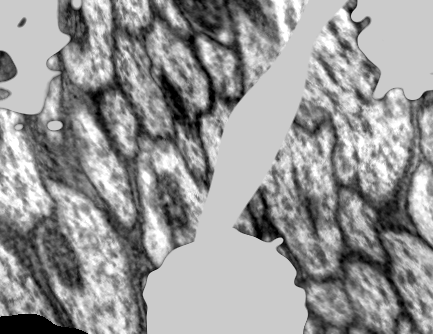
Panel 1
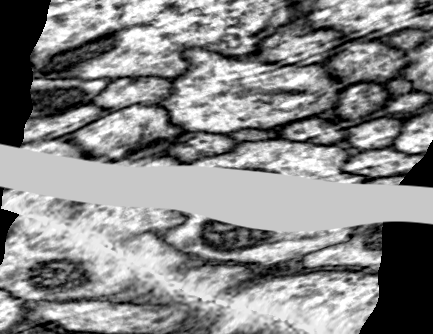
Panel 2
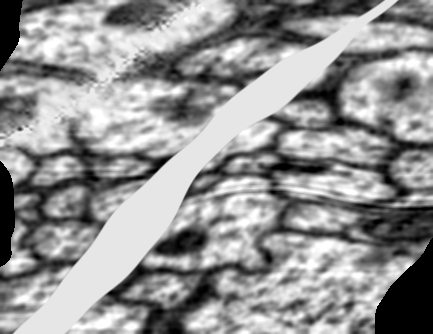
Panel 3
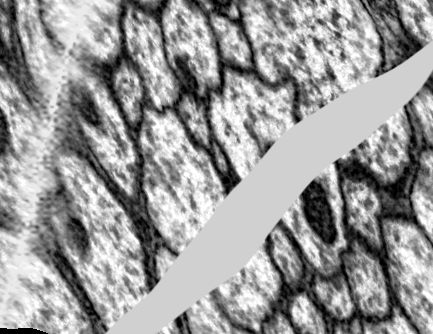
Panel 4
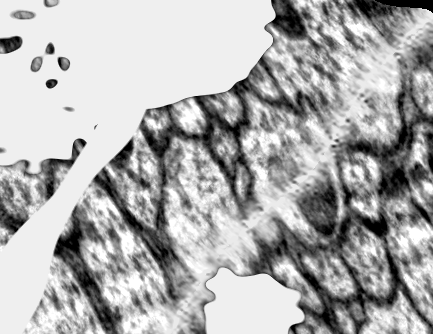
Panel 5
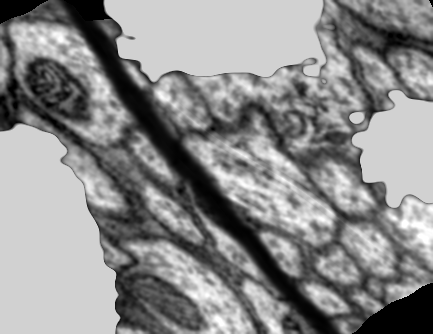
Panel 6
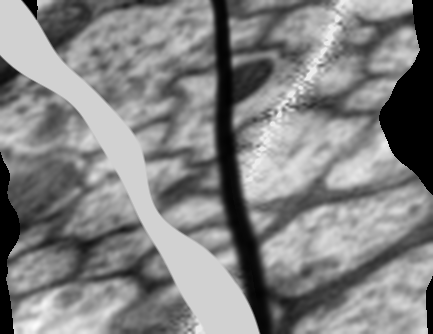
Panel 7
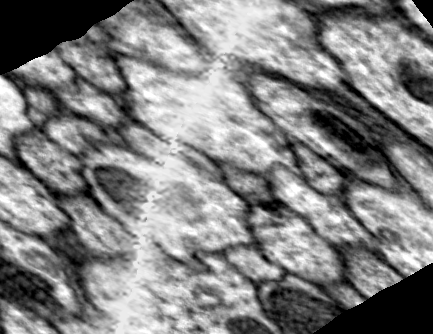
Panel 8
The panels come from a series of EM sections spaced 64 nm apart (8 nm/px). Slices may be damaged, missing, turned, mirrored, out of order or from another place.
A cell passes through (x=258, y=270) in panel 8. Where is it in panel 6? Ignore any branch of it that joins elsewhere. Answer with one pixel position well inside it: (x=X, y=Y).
(x=190, y=114)

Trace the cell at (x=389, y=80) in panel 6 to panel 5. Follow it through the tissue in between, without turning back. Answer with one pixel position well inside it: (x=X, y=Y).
(x=427, y=92)

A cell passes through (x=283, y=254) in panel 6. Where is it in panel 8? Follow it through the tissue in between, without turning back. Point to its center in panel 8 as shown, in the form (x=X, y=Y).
(x=138, y=139)

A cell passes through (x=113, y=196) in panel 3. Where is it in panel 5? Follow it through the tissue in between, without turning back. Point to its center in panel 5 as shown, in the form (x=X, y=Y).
(x=288, y=150)

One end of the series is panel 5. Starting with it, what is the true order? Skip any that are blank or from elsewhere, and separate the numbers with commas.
5, 8, 7, 4, 3, 1, 2, 6

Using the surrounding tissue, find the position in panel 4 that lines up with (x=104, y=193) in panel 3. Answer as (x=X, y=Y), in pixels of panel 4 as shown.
(x=315, y=266)

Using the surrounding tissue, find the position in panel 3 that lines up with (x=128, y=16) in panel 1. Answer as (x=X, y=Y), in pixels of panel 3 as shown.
(x=403, y=161)

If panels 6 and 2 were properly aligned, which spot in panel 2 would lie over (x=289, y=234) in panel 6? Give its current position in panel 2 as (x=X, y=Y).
(x=308, y=117)

